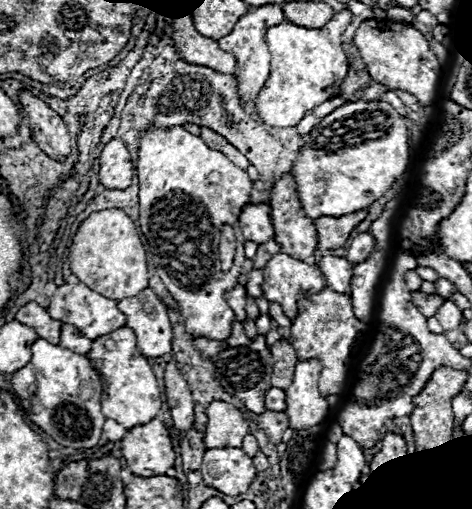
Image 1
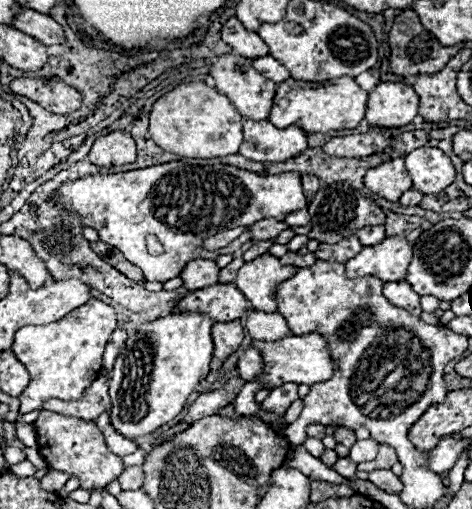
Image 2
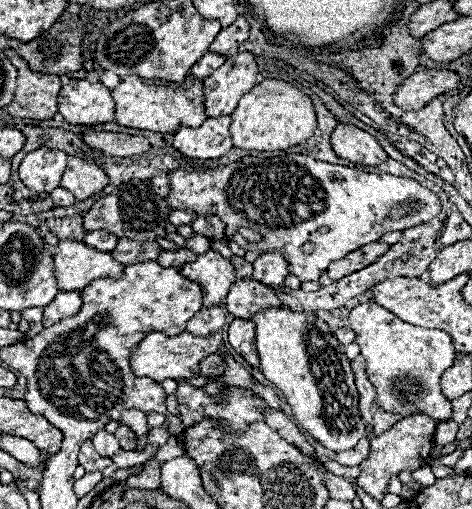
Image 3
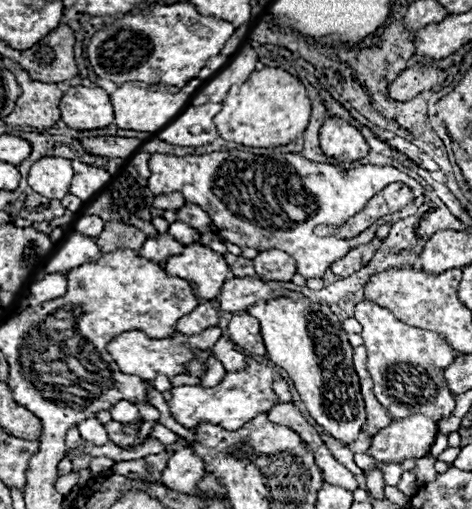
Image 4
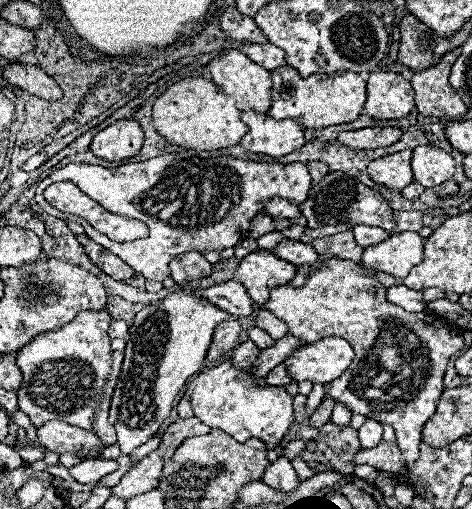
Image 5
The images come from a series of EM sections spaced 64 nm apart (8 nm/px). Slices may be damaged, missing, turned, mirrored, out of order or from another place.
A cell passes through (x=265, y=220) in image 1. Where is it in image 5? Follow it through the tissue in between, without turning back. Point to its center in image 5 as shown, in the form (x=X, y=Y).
(x=189, y=266)

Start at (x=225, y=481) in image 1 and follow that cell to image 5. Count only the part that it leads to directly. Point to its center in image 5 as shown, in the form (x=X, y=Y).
(x=431, y=166)

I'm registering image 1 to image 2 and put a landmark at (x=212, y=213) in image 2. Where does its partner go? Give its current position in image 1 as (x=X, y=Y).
(x=196, y=246)

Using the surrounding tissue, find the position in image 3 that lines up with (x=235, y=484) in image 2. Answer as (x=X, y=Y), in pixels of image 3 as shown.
(x=234, y=484)

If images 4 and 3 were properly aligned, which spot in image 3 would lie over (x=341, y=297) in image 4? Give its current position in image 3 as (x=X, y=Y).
(x=337, y=302)

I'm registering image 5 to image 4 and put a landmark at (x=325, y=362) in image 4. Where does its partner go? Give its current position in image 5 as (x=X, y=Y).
(x=148, y=369)

